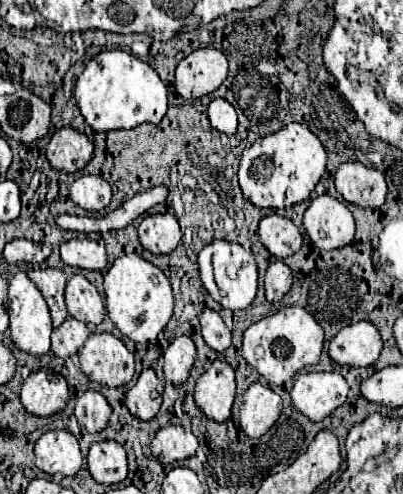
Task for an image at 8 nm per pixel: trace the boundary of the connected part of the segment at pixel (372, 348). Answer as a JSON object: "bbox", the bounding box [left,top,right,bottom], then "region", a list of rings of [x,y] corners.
{"bbox":[329,321,383,367],"region":[[[359,321],[343,327],[329,343],[329,355],[339,365],[369,367],[377,361],[383,349],[377,327],[369,321]]]}

